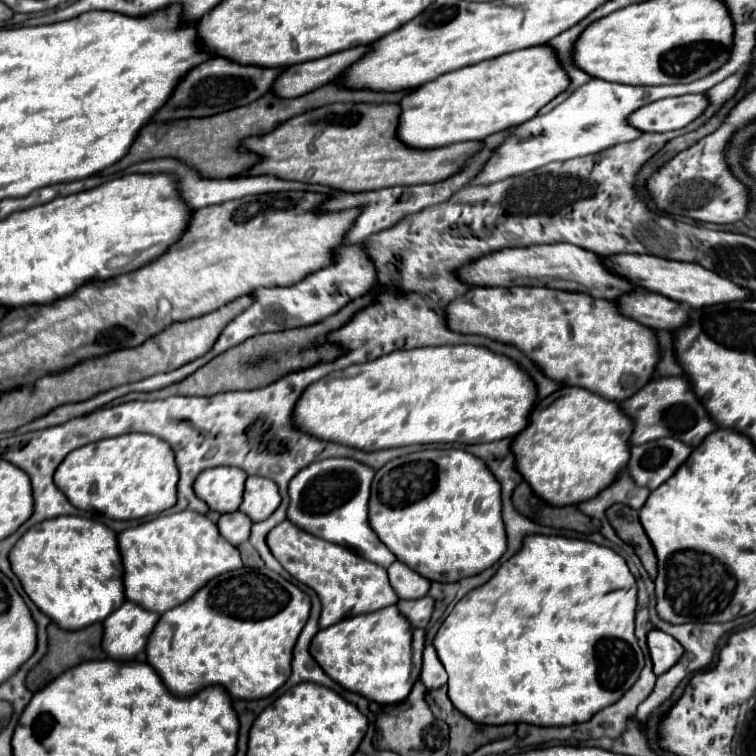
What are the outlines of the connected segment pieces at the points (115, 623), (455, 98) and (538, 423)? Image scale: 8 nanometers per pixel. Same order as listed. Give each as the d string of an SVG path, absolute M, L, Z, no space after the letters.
M124 601L124 605L104 621L102 649L114 661L132 661L146 649L158 617L160 615L132 601Z
M536 45L424 83L400 103L400 137L408 145L452 145L460 141L482 141L492 133L522 125L532 119L558 93L568 89L570 77L558 63L550 45Z
M562 387L536 405L528 429L524 429L524 433L514 439L512 451L516 453L518 473L538 497L556 507L578 505L580 501L588 501L602 493L618 479L620 471L626 469L630 461L632 433L632 419L622 411L620 403L608 401L582 387Z

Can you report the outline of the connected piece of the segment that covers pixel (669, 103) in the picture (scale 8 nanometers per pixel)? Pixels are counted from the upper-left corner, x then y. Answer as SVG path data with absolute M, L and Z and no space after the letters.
M680 95L654 101L632 113L630 121L644 133L664 133L690 125L710 105L706 95Z

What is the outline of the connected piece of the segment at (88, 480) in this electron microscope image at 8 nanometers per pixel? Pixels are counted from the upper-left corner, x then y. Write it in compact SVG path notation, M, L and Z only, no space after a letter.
M126 433L74 449L54 473L56 487L84 511L98 511L110 519L140 519L162 513L176 503L178 469L172 447L156 435Z

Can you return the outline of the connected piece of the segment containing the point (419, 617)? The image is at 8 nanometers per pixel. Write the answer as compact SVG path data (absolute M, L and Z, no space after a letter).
M428 595L414 599L414 601L398 601L398 609L414 627L426 629L426 625L430 623L430 617L432 617L434 601Z

